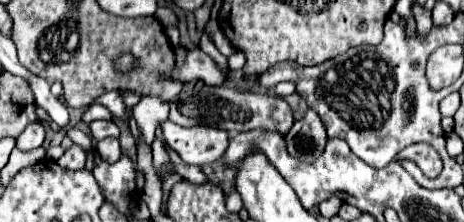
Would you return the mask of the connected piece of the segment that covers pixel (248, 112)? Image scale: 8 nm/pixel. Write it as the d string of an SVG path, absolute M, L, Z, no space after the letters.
M204 85L198 93L184 91L182 95L178 95L178 99L170 101L170 121L182 127L206 125L206 127L228 131L230 135L252 131L260 125L264 131L278 131L280 135L286 135L294 123L292 111L282 97L272 97L268 93L262 93L262 95L260 93L240 93L226 85L222 87Z

